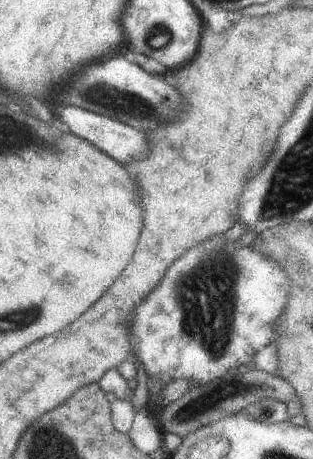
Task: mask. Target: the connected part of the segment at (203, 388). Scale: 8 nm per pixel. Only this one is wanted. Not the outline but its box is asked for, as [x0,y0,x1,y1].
[154,368,294,438]

